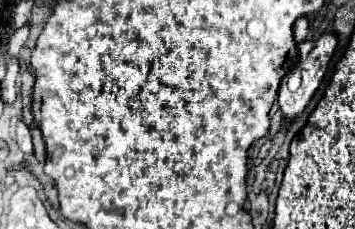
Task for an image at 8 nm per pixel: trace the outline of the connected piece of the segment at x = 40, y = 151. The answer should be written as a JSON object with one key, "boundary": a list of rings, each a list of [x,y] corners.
{"boundary":[[[36,123],[30,125],[30,131],[32,131],[32,142],[34,148],[34,155],[39,162],[45,162],[46,160],[46,144],[42,139],[42,133],[38,129]]]}

